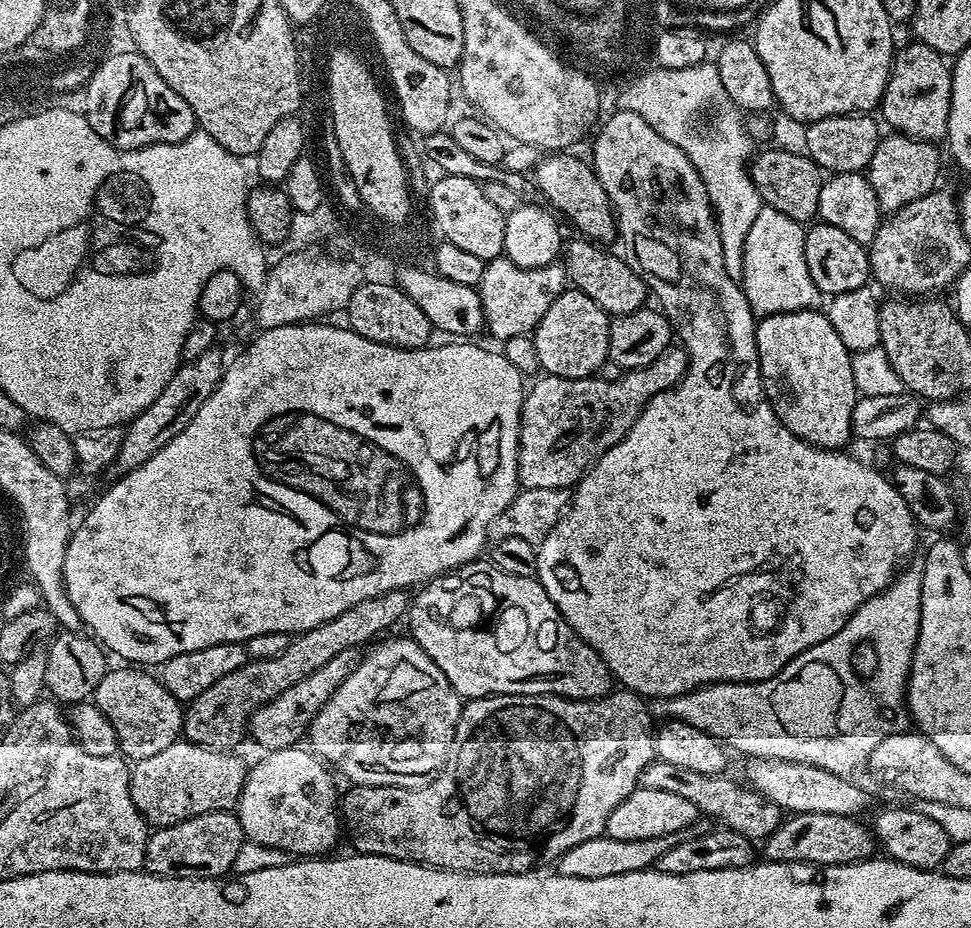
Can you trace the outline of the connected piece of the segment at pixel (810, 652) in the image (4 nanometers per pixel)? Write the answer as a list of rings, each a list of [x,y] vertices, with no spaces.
[[[919,563],[910,565],[905,572],[904,569],[897,571],[892,583],[878,595],[865,600],[841,632],[798,654],[778,674],[753,684],[705,684],[703,688],[695,688],[681,696],[656,700],[655,715],[664,720],[686,722],[710,734],[731,751],[733,748],[741,752],[744,758],[793,760],[830,770],[830,774],[838,774],[847,780],[859,777],[859,772],[869,767],[874,746],[885,738],[884,724],[892,727],[889,729],[900,730],[910,720],[906,685],[920,629],[921,582]]]

